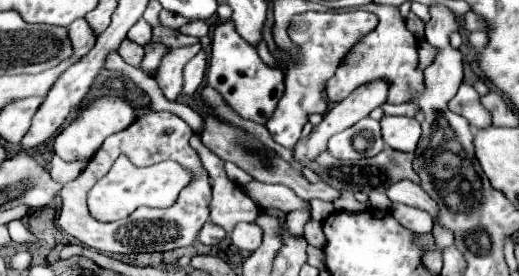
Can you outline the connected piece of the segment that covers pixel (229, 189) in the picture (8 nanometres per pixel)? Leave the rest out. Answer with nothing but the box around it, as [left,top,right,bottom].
[190,134,260,232]

